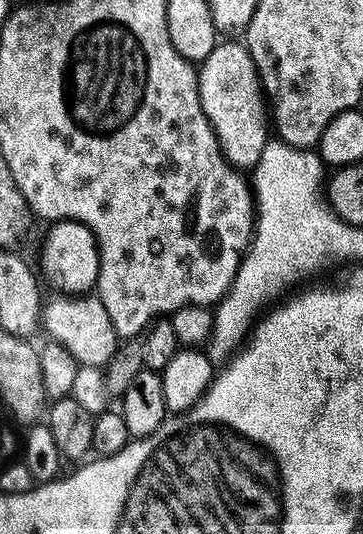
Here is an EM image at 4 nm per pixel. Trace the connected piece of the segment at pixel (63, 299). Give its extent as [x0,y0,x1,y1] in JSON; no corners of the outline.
[42,294,120,368]

